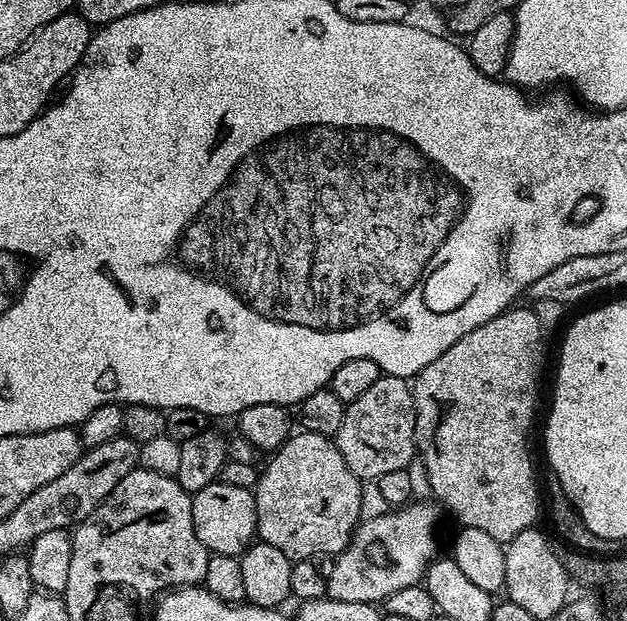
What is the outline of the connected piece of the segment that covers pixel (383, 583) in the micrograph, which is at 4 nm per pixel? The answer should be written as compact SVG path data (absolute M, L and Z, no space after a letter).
M412 500L356 525L351 544L334 558L335 566L326 574L327 596L345 603L364 597L372 603L383 603L393 591L420 584L437 556L435 548L439 541L435 538L435 528L439 525L439 513L440 506L430 500Z

